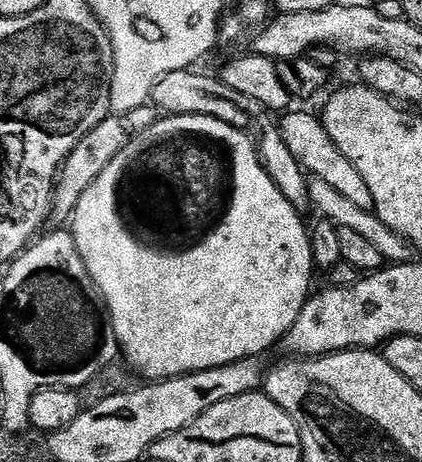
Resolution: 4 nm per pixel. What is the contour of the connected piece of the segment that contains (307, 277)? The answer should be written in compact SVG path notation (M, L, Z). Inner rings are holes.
M194 113L165 115L150 129L137 134L128 145L125 145L123 151L119 151L119 155L115 155L115 159L107 163L103 175L99 175L99 179L95 179L95 183L91 183L91 187L87 187L87 191L79 199L77 210L73 212L71 218L71 232L79 247L79 255L83 255L83 263L91 279L95 279L107 303L117 343L123 357L126 357L124 360L128 368L133 371L138 369L145 379L182 377L184 373L207 371L211 367L223 367L227 363L235 363L248 357L260 358L261 353L267 352L272 345L280 346L285 340L287 331L291 331L295 319L299 319L305 302L311 296L309 284L313 281L313 273L315 274L309 242L311 233L307 225L305 229L297 213L300 213L298 206L291 204L267 175L264 165L261 164L261 158L257 156L257 150L253 148L253 143L247 134L241 133L235 127L214 117L200 117ZM120 189L129 189L125 201L129 204L129 213L133 217L121 217L121 209L117 206L117 192ZM212 193L217 193L217 201L221 205L213 205ZM157 197L165 204L165 209L169 213L177 209L173 197L181 197L181 213L185 217L145 217L149 209L156 207ZM200 197L202 207L210 208L209 217L189 217L193 213L193 201L199 200Z

